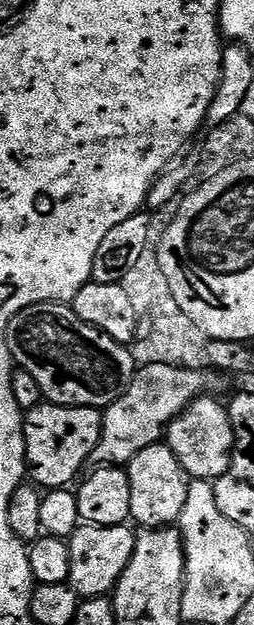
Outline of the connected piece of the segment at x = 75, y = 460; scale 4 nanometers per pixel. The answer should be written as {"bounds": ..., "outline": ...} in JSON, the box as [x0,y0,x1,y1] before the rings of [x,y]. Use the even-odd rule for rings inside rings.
{"bounds":[23,401,103,489],"outline":[[[46,401],[40,403],[26,412],[23,420],[30,478],[43,489],[63,489],[71,482],[74,484],[80,478],[79,470],[88,466],[102,432],[103,417],[94,407],[59,407]]]}

